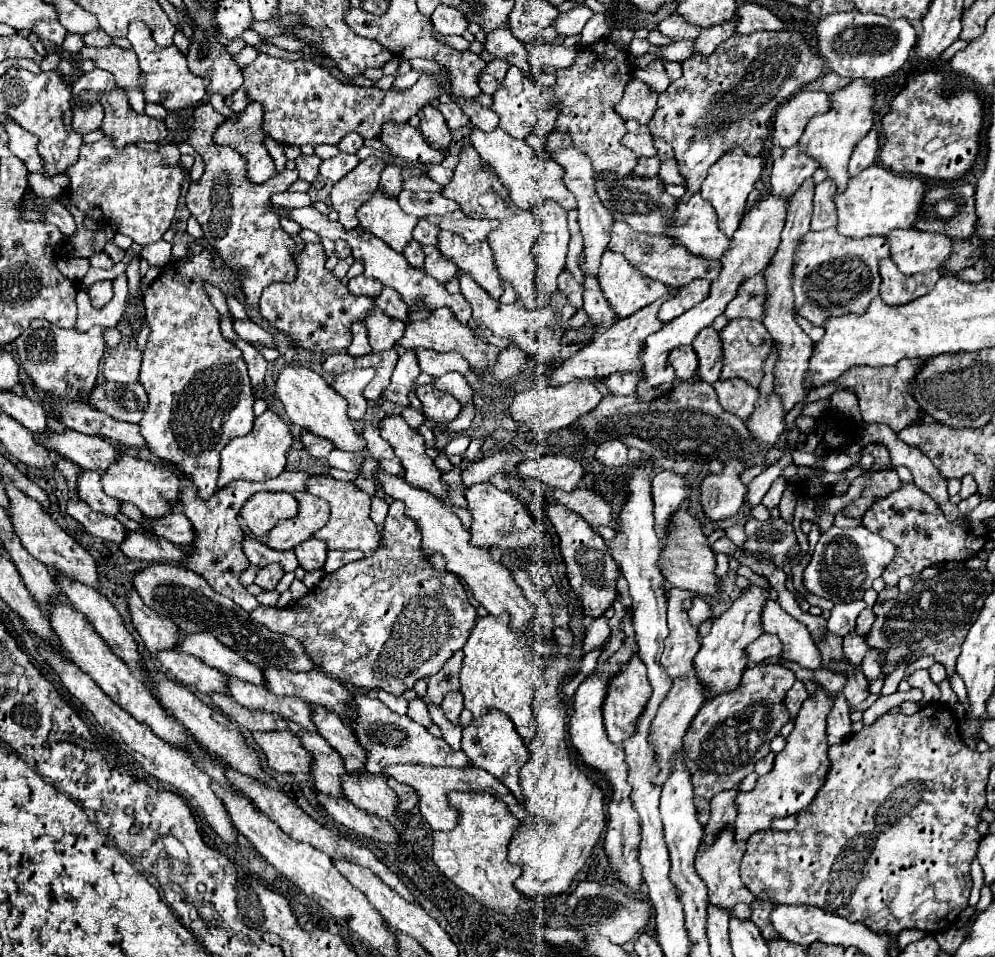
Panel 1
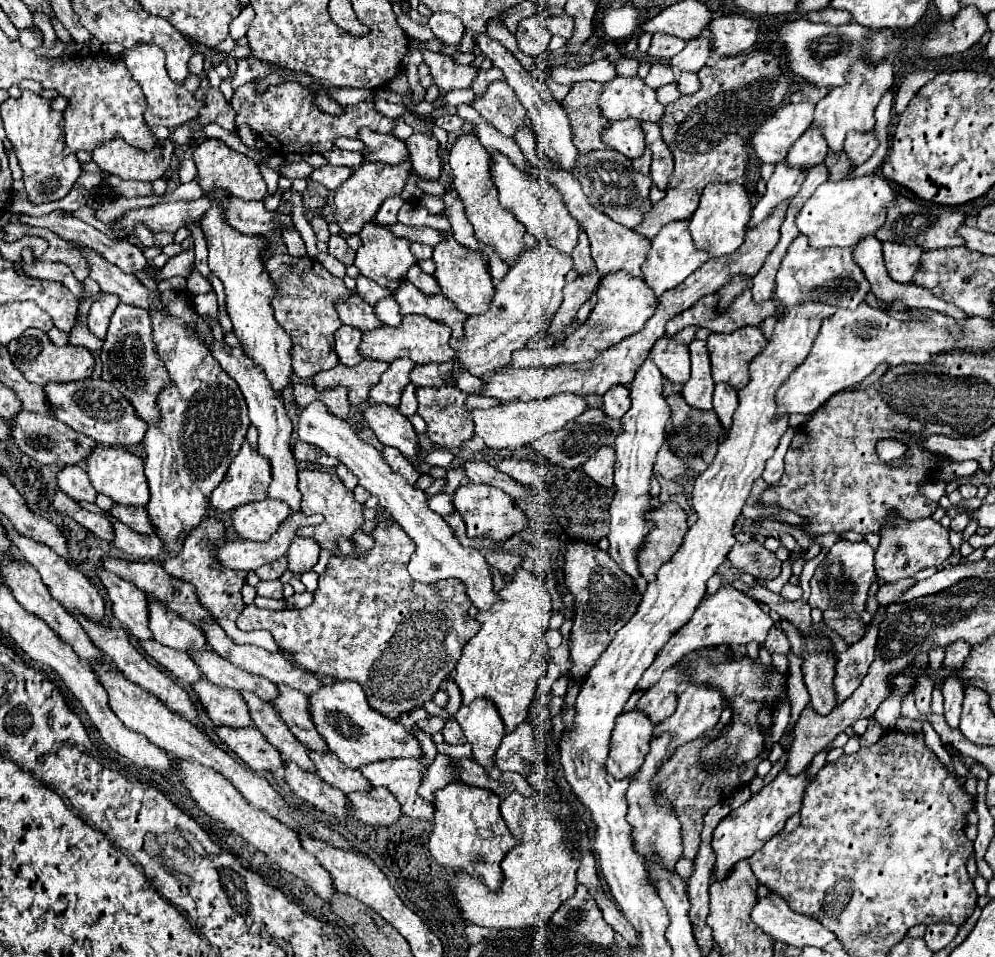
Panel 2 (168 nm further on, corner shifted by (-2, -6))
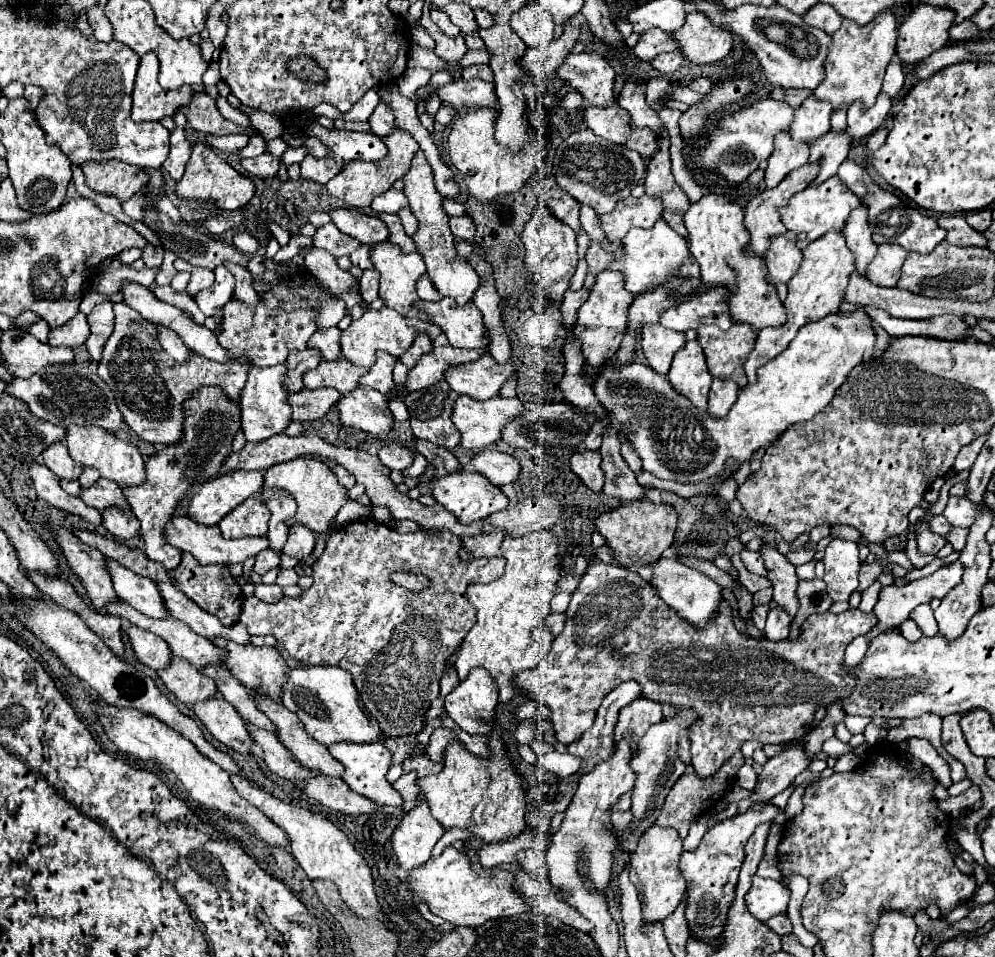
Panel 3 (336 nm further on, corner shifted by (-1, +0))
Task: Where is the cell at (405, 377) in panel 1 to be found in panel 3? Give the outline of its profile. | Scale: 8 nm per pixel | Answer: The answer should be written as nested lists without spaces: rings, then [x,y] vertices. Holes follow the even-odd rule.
[[[378,353],[376,363],[370,367],[370,371],[362,377],[360,385],[368,385],[372,389],[378,389],[380,393],[388,395],[392,389],[392,369],[398,363],[398,357],[390,353]]]

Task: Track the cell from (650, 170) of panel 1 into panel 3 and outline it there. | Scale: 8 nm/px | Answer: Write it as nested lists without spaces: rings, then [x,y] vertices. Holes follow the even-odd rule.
[[[632,129],[630,143],[626,143],[626,147],[638,151],[644,161],[648,161],[654,155],[654,151],[658,149],[654,133],[650,133],[648,129]]]

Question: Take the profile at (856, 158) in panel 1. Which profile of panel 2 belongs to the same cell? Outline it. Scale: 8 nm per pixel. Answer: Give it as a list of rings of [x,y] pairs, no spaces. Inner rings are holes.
[[[853,131],[851,135],[847,135],[843,149],[853,159],[855,165],[861,165],[861,163],[865,163],[873,155],[877,145],[879,145],[879,141],[875,137],[875,131],[869,131],[869,133],[863,133],[863,135]]]

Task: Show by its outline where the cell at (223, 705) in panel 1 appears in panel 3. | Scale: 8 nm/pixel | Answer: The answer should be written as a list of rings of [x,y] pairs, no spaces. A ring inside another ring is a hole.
[[[174,657],[170,669],[158,671],[158,677],[164,681],[168,691],[172,691],[176,699],[186,703],[188,707],[200,701],[220,697],[214,679],[206,677],[204,673],[194,669],[194,665],[190,665],[188,661],[182,661],[180,657]]]

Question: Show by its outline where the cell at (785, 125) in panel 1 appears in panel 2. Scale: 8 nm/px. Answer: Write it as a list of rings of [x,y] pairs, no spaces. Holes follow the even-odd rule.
[[[801,101],[797,105],[787,103],[777,109],[757,131],[751,135],[751,147],[761,163],[779,163],[787,157],[791,145],[813,123],[815,105]]]

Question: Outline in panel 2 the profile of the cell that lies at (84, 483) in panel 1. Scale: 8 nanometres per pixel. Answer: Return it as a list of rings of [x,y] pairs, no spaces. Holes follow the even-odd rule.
[[[67,465],[57,473],[59,489],[75,501],[95,501],[97,491],[91,487],[85,469],[81,465]]]

